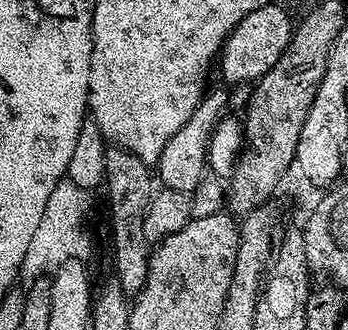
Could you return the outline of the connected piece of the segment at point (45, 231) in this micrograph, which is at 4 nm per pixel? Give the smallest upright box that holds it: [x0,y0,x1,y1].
[18,177,90,290]

